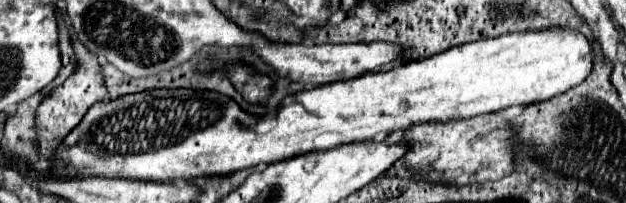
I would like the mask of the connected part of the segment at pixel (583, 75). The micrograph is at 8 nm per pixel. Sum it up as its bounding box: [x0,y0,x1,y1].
[53,27,591,181]

